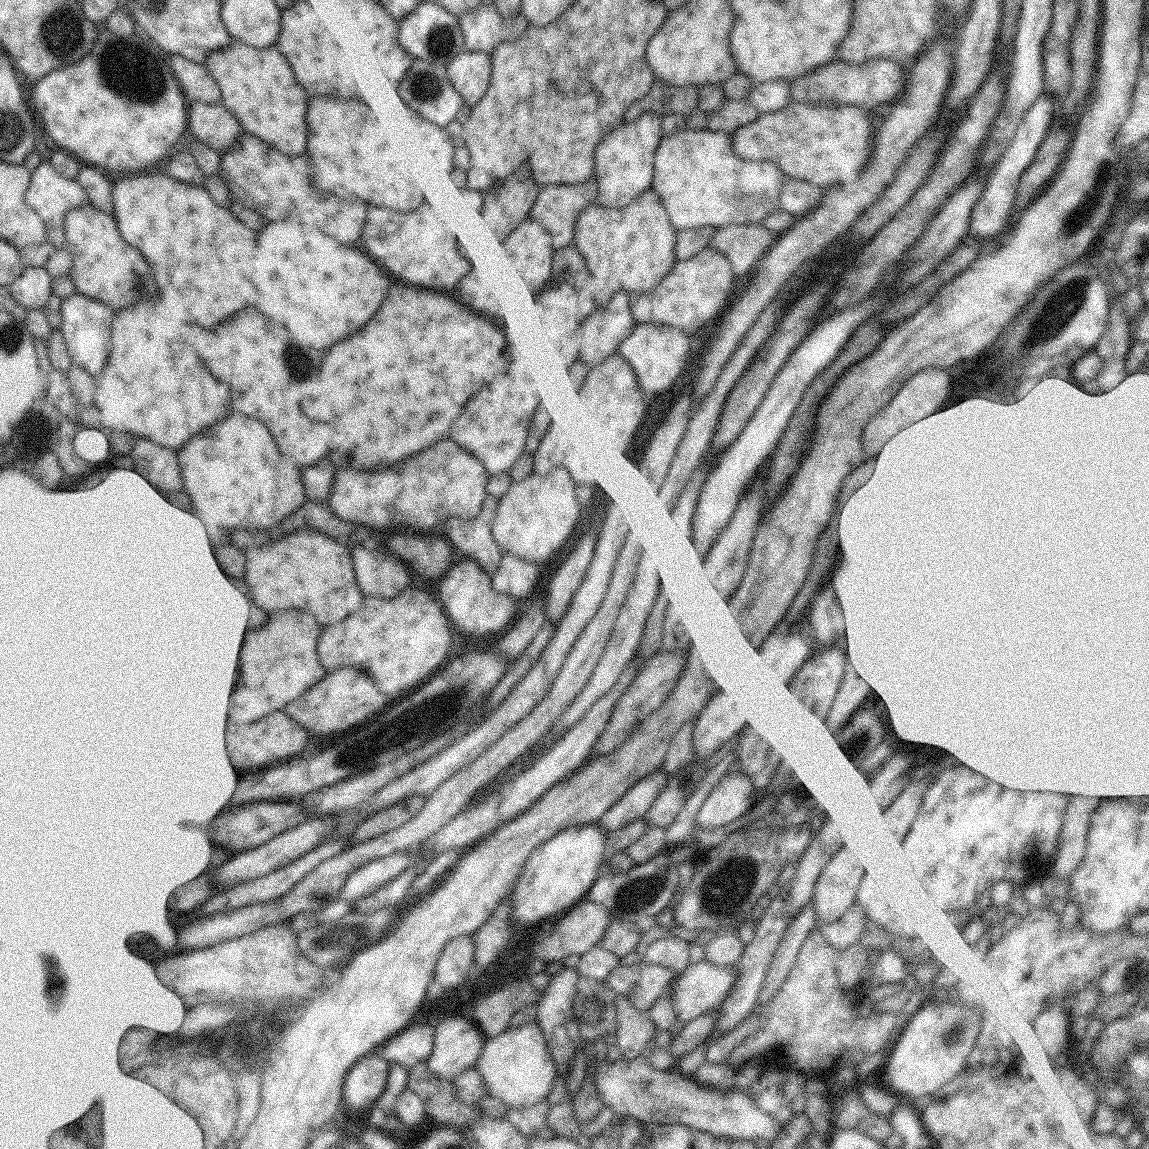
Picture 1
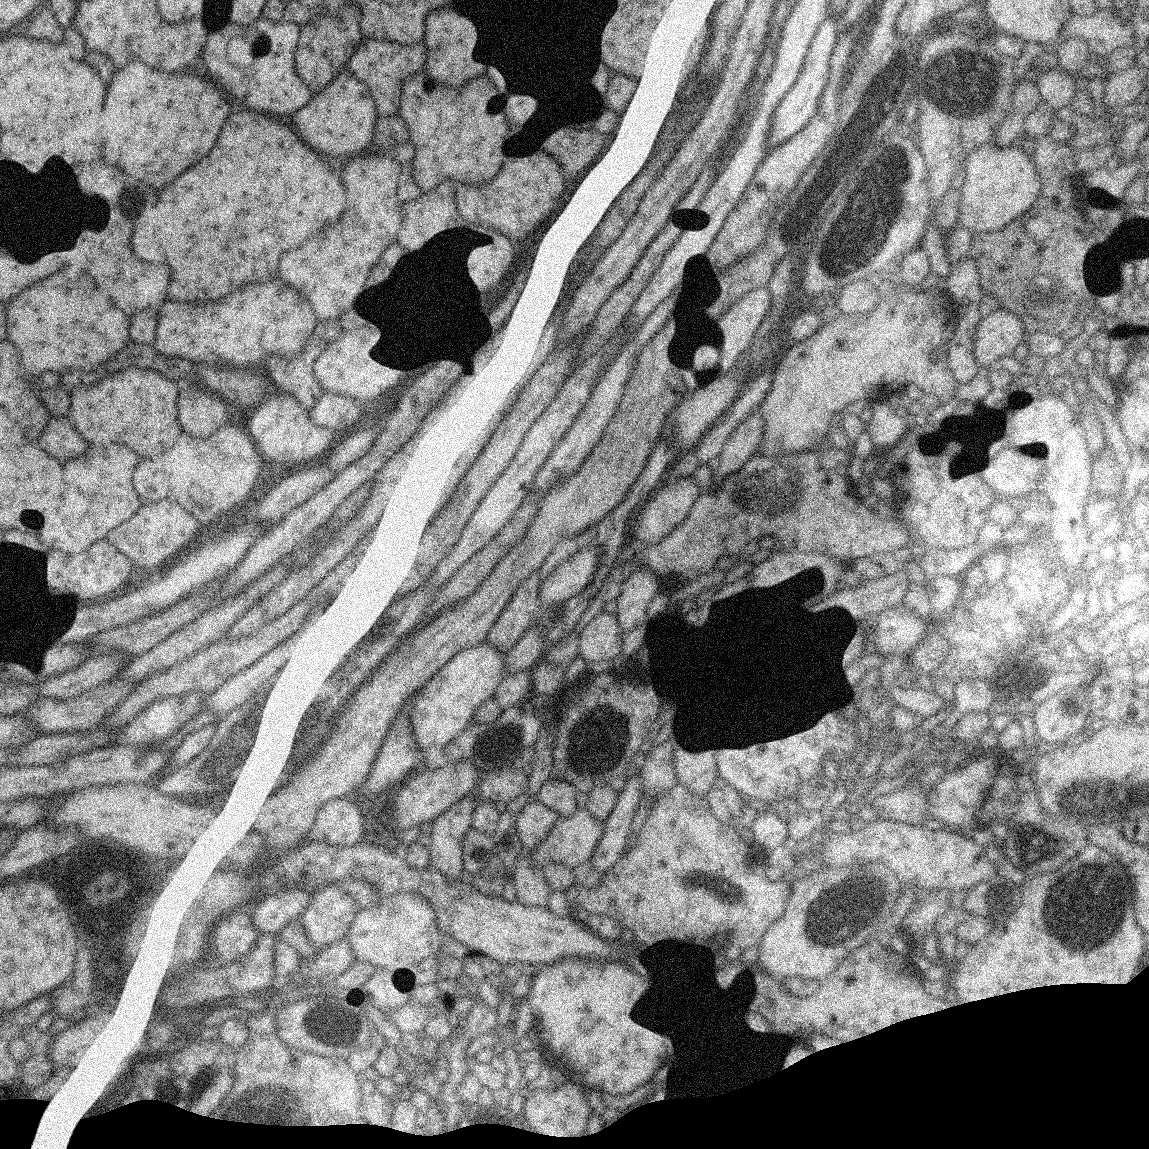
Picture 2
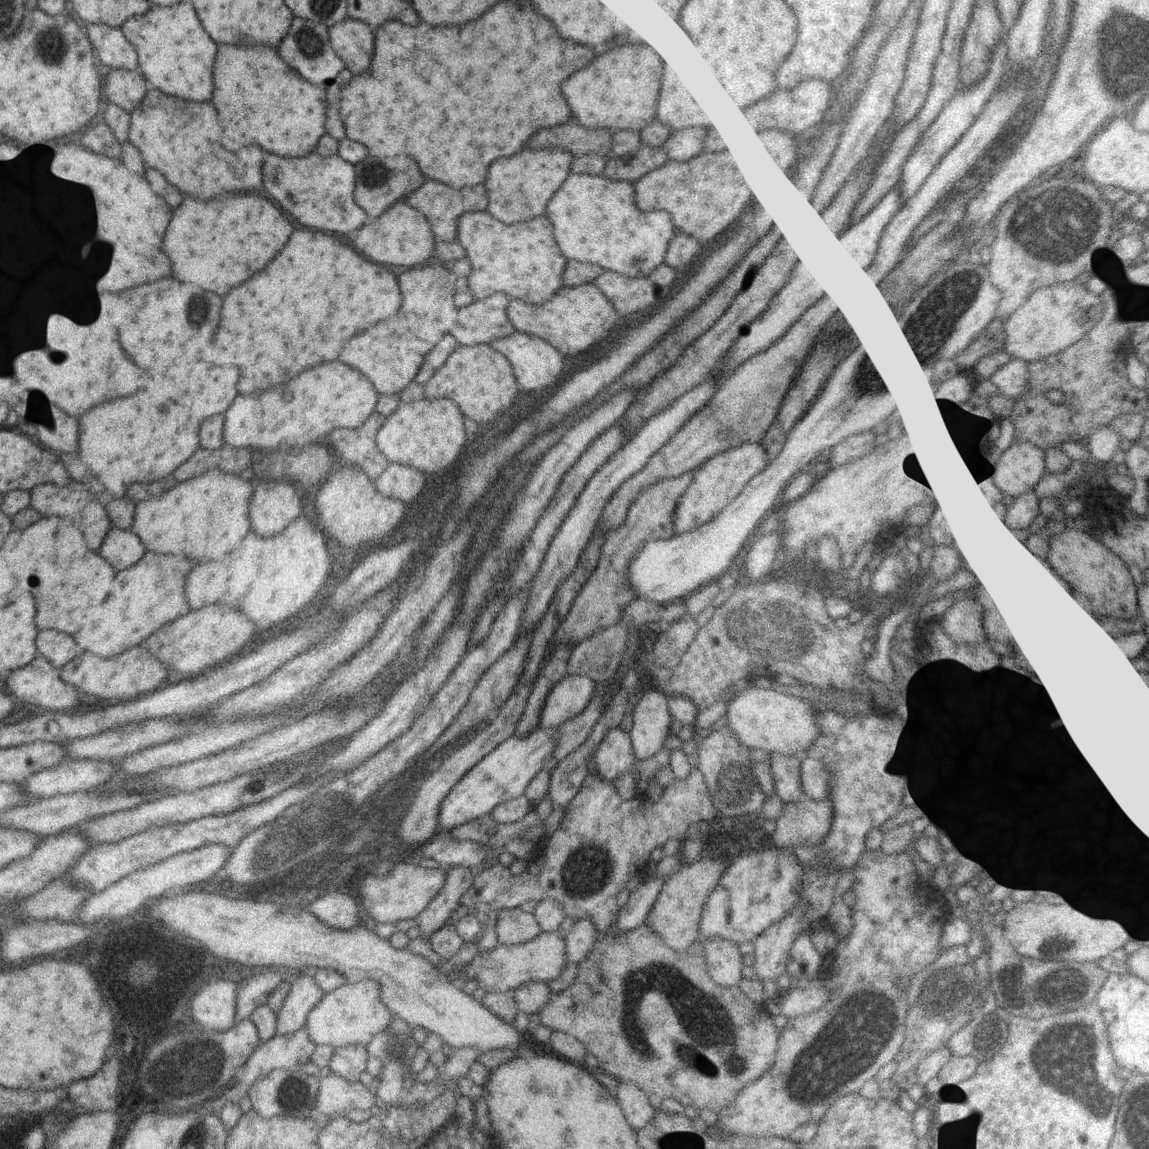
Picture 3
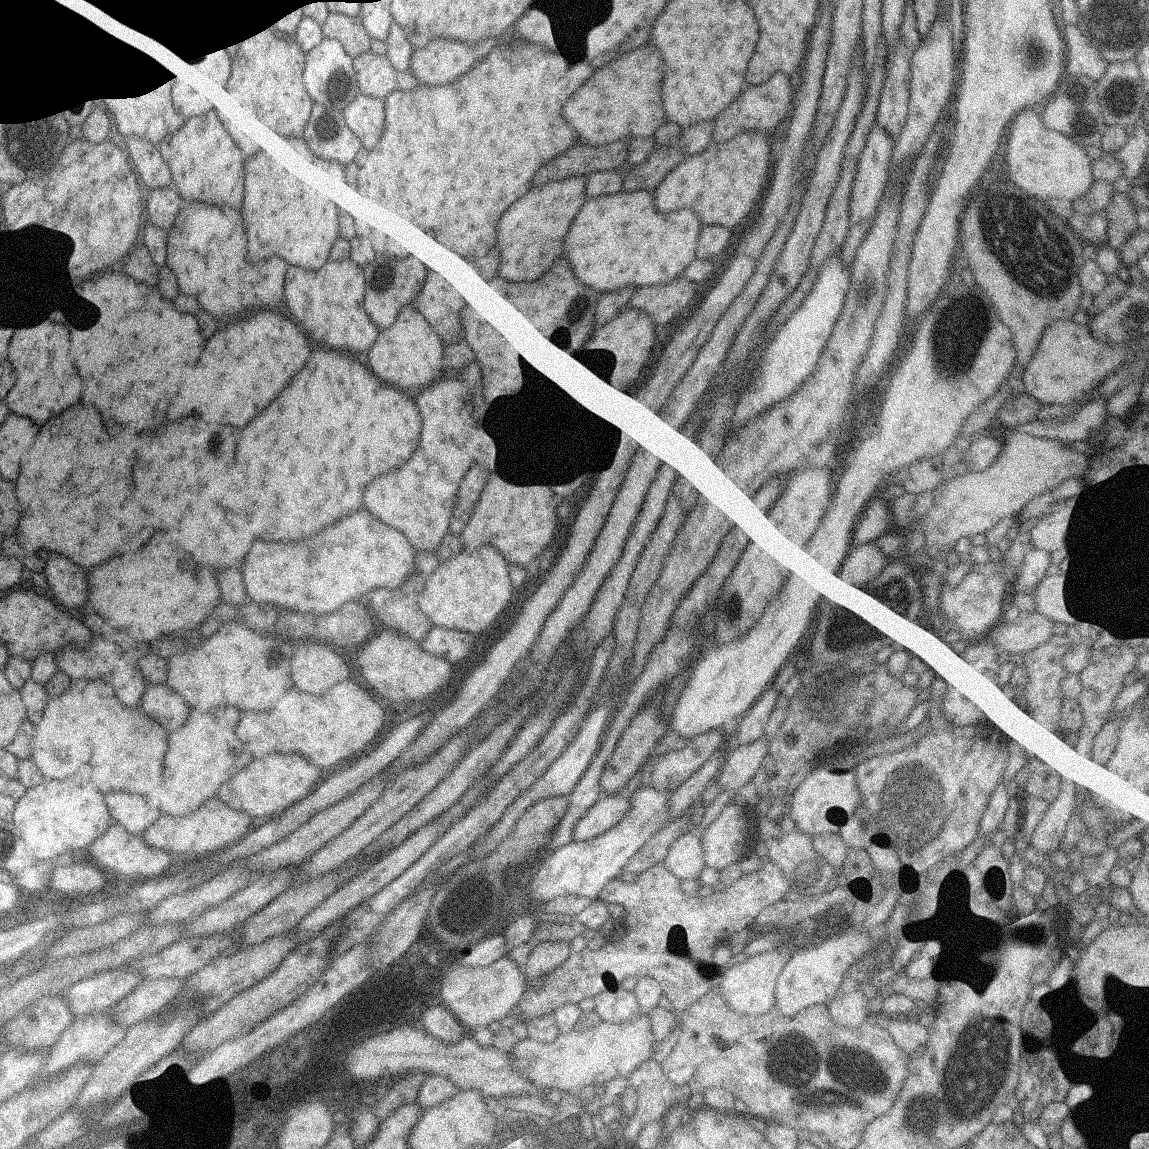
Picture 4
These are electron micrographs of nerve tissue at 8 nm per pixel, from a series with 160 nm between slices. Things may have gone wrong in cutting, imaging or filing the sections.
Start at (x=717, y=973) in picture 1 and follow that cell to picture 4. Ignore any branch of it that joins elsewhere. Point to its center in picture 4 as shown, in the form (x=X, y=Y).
(x=613, y=1049)

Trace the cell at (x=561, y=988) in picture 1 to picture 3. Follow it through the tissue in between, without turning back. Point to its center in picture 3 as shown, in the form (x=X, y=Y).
(x=436, y=917)

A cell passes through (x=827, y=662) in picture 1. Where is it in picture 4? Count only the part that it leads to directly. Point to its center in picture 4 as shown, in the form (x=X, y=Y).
(x=729, y=840)

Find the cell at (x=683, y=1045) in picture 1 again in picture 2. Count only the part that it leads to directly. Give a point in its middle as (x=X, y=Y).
(x=614, y=842)

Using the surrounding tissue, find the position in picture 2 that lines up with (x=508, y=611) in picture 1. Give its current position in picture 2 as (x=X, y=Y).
(x=326, y=446)

